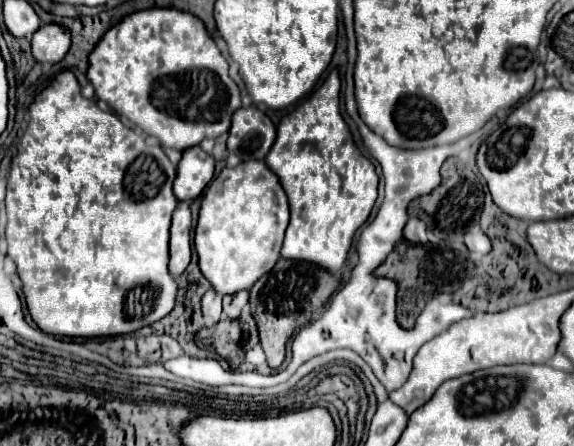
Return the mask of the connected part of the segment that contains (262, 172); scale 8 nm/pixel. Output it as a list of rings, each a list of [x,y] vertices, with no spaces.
[[[242,161],[234,169],[222,169],[202,197],[194,235],[200,271],[212,289],[218,295],[238,293],[266,275],[280,257],[289,220],[287,195],[264,161]]]

